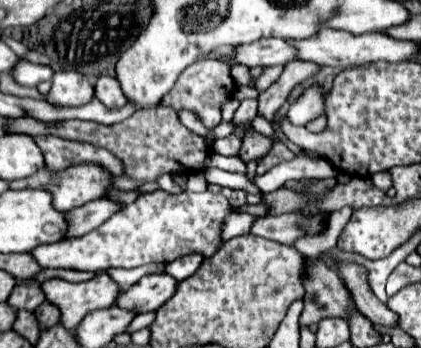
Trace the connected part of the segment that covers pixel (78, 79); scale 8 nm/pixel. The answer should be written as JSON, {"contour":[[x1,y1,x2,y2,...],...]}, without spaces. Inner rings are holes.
{"contour":[[62,71,52,77,52,89,46,95,46,103,54,107,80,107,94,97,92,79,78,71]]}

